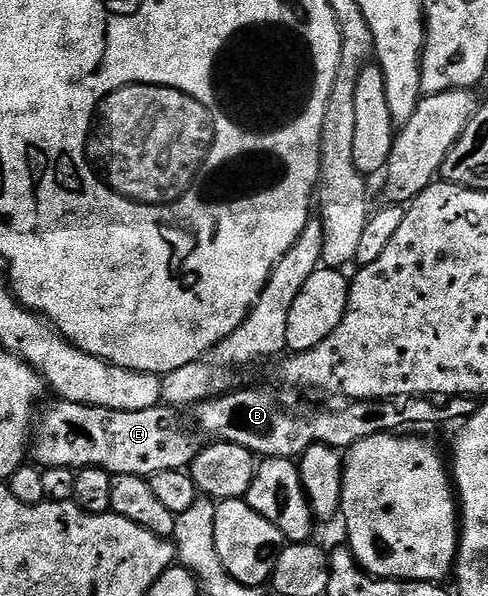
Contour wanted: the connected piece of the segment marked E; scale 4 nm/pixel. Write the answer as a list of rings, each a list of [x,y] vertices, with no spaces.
[[[61,399],[51,402],[46,410],[43,408],[37,414],[32,426],[33,460],[48,469],[68,467],[77,471],[91,465],[106,469],[111,475],[123,473],[149,479],[160,471],[189,470],[200,448],[199,442],[194,442],[195,434],[178,422],[174,414],[177,412],[170,407],[112,411],[108,407],[92,407]]]

